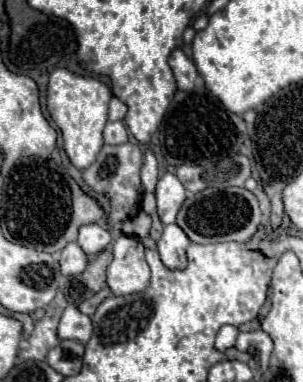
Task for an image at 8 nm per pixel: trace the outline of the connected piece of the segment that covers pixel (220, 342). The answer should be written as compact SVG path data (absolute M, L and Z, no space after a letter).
M232 325L222 326L215 339L215 347L220 352L225 352L228 348L235 345L239 330Z

